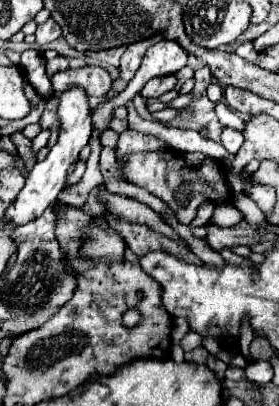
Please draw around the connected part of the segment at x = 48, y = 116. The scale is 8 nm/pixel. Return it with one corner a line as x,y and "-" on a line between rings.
52,96
52,98
46,102
44,114
42,114
42,118
40,118
40,126
42,126
44,130
50,130
50,132
52,132
48,144
54,144
54,142
56,142
56,136
58,136
58,116
56,116
56,106
58,106
58,102
56,102
56,98

